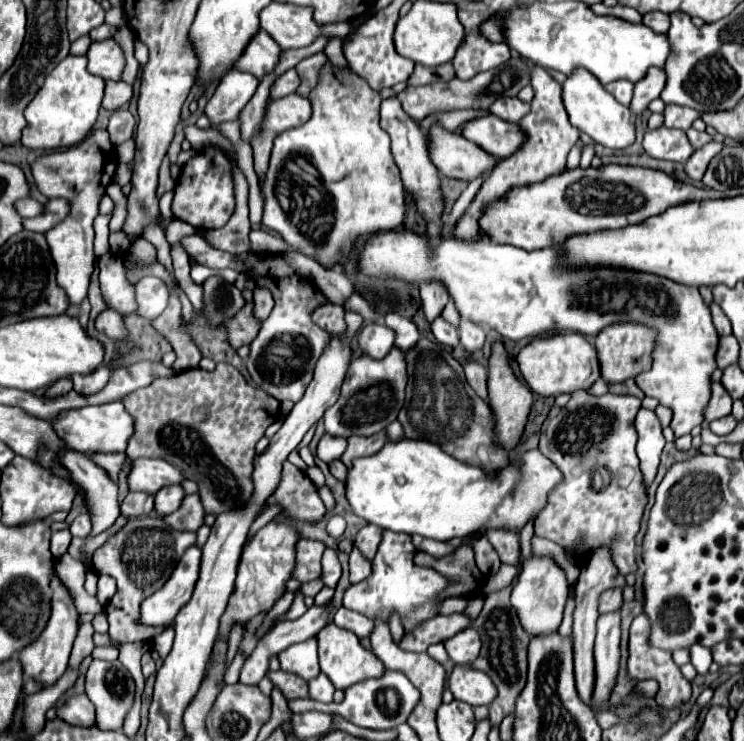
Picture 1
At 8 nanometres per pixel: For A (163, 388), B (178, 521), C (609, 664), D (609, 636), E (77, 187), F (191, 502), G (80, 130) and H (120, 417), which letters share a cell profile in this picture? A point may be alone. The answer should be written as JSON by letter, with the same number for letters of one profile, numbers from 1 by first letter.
{"A":1,"B":2,"C":3,"D":3,"E":4,"F":2,"G":5,"H":6}

